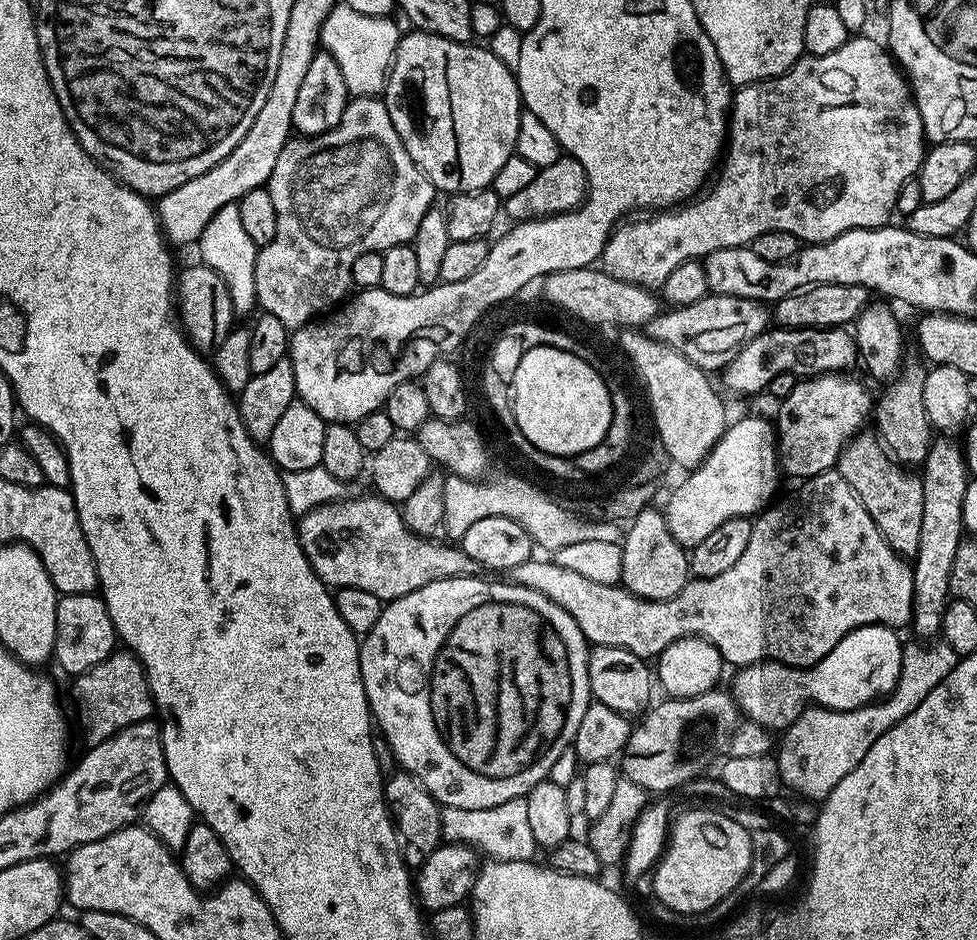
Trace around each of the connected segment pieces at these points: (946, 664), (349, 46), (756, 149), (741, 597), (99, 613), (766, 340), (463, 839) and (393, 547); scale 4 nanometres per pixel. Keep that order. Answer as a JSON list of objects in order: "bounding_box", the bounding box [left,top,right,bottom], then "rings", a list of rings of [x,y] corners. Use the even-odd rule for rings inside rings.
[{"bounding_box":[778,642,956,801],"rings":[[[943,642],[912,643],[916,644],[904,644],[898,682],[887,698],[849,712],[835,712],[833,708],[819,706],[805,707],[804,713],[783,733],[784,745],[778,755],[780,778],[787,787],[789,784],[809,801],[823,801],[830,790],[834,790],[834,786],[838,786],[838,782],[842,782],[842,778],[846,778],[862,758],[866,758],[866,750],[870,750],[870,746],[874,746],[890,726],[902,722],[910,710],[918,710],[918,706],[922,706],[922,698],[947,678],[956,665],[956,652]]]},{"bounding_box":[320,2,400,97],"rings":[[[340,2],[322,26],[320,44],[323,51],[329,52],[334,62],[338,62],[338,70],[342,70],[342,78],[346,78],[346,86],[353,97],[379,97],[388,79],[388,70],[396,56],[400,37],[392,18],[358,14],[358,10],[350,10],[346,2]]]},{"bounding_box":[603,34,926,290],"rings":[[[856,34],[844,43],[842,50],[834,50],[834,54],[822,54],[821,56],[805,54],[780,76],[769,80],[756,80],[752,84],[737,87],[732,97],[728,139],[722,153],[722,163],[711,181],[712,189],[710,189],[711,184],[707,189],[708,196],[701,195],[699,198],[673,207],[671,210],[660,210],[655,214],[645,215],[648,216],[645,220],[629,219],[613,228],[612,235],[608,237],[604,247],[603,271],[622,282],[659,290],[666,282],[666,277],[674,270],[674,266],[687,260],[700,260],[712,254],[714,250],[751,246],[759,235],[770,234],[771,231],[788,231],[800,242],[825,244],[826,241],[838,238],[850,230],[885,227],[891,221],[888,219],[896,212],[898,194],[902,190],[902,186],[906,186],[906,182],[913,179],[920,171],[920,164],[924,161],[926,151],[926,137],[922,126],[922,114],[918,110],[912,89],[903,71],[892,59],[891,51],[881,41],[880,44],[876,40],[871,40],[868,34]]]},{"bounding_box":[510,470,914,668],"rings":[[[833,470],[817,476],[809,476],[801,484],[804,485],[793,496],[788,496],[785,500],[777,499],[775,503],[765,508],[752,520],[750,543],[747,544],[746,551],[742,553],[742,558],[738,558],[738,562],[734,562],[734,566],[730,566],[730,570],[722,570],[722,574],[717,576],[689,579],[688,584],[682,586],[682,590],[678,590],[678,594],[674,594],[674,598],[669,600],[643,600],[623,586],[590,582],[590,578],[582,578],[580,574],[574,574],[574,570],[565,570],[551,559],[533,558],[522,562],[522,566],[514,566],[510,573],[511,583],[521,584],[530,590],[538,590],[538,594],[542,594],[546,598],[550,598],[550,602],[562,606],[562,610],[566,610],[566,614],[570,614],[570,618],[574,622],[578,622],[578,630],[582,630],[589,645],[616,646],[622,650],[630,650],[630,654],[639,656],[645,662],[659,657],[660,652],[666,650],[666,646],[670,646],[670,642],[674,642],[678,638],[703,636],[705,640],[709,640],[718,649],[725,665],[728,666],[732,666],[732,664],[743,666],[745,664],[758,664],[762,660],[777,660],[779,664],[789,664],[792,668],[811,668],[819,664],[823,656],[830,654],[830,650],[834,650],[834,646],[838,646],[838,642],[842,642],[842,638],[846,638],[846,634],[850,634],[856,628],[871,624],[884,624],[887,628],[900,630],[903,629],[903,624],[904,627],[911,625],[912,595],[914,594],[913,565],[889,546],[888,541],[878,530],[874,518],[870,518],[866,506],[862,506],[862,502],[846,482],[846,478],[842,478],[842,474],[838,470]]]},{"bounding_box":[54,592,118,678],"rings":[[[87,592],[86,594],[70,594],[60,596],[56,602],[56,641],[54,642],[54,660],[60,663],[64,672],[69,672],[69,677],[75,678],[86,670],[98,666],[117,647],[118,637],[116,628],[112,625],[112,619],[108,613],[103,599],[99,595]]]},{"bounding_box":[722,327,858,396],"rings":[[[769,327],[745,344],[729,364],[722,369],[724,384],[740,396],[763,393],[774,374],[789,372],[798,378],[840,374],[853,363],[857,363],[858,353],[853,333],[843,328],[782,328]]]},{"bounding_box":[440,797,538,861],"rings":[[[520,797],[486,810],[460,810],[444,808],[440,814],[441,837],[447,843],[465,843],[488,852],[491,859],[501,861],[531,861],[538,850],[533,840],[530,818],[527,816],[526,799]]]},{"bounding_box":[299,494,481,602],"rings":[[[379,494],[371,495],[360,496],[357,500],[340,498],[330,504],[319,504],[317,508],[311,508],[299,517],[300,545],[310,566],[325,584],[333,589],[366,590],[369,594],[374,594],[374,598],[387,602],[402,598],[402,594],[410,594],[422,586],[430,586],[430,582],[474,576],[481,571],[480,564],[474,562],[474,558],[470,558],[470,554],[466,554],[455,543],[424,540],[416,536],[406,526],[399,507],[393,501],[386,500]]]}]

